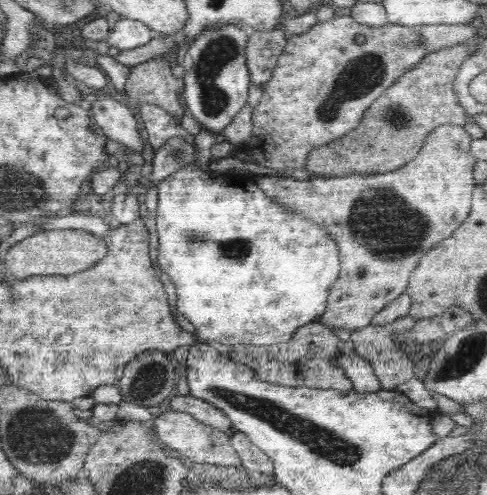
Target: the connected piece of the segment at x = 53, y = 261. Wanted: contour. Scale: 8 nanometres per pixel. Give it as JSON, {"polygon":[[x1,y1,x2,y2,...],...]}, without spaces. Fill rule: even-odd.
{"polygon":[[80,229,48,230,36,233,17,242,4,253,8,278,28,279,35,276,70,276,96,265,107,254,103,237]]}

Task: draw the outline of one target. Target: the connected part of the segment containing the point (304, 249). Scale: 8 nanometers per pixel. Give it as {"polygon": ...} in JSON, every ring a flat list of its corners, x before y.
{"polygon":[[197,157,194,158,194,164,180,168,178,172,173,172,170,176,166,176,164,180,157,184,158,211,156,230,159,238,157,260,161,270,176,284,176,290,178,290,178,306,176,310,180,314,184,314,194,325,195,335,199,342,210,343,217,341,220,344,228,344,230,346,242,342,251,342,254,346,288,342,298,328,302,328,304,324,319,321,326,310,328,290,334,286,340,276,340,254,338,254,336,239,330,238,328,233,312,220,300,214,293,214,283,204,272,201,260,187,251,185,251,183,239,177,232,181,224,181,222,178,212,177,208,170,198,169,195,164]]}

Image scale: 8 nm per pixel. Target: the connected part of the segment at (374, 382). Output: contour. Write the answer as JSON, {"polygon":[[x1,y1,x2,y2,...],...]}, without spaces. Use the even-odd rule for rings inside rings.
{"polygon":[[340,354,334,363,344,369,346,377,353,382,356,392,368,393,382,390,380,379,375,375,372,365,358,354]]}

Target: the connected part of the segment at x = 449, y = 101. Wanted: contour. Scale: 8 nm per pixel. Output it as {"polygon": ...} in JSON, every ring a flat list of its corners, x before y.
{"polygon":[[466,44,427,54,416,67,404,72,400,80,380,95,380,100,368,108,362,122,346,136,313,149,306,159,305,169,316,177,392,172,414,160,426,138,438,126,453,124,464,127,470,116,460,106,453,82,468,56]]}

